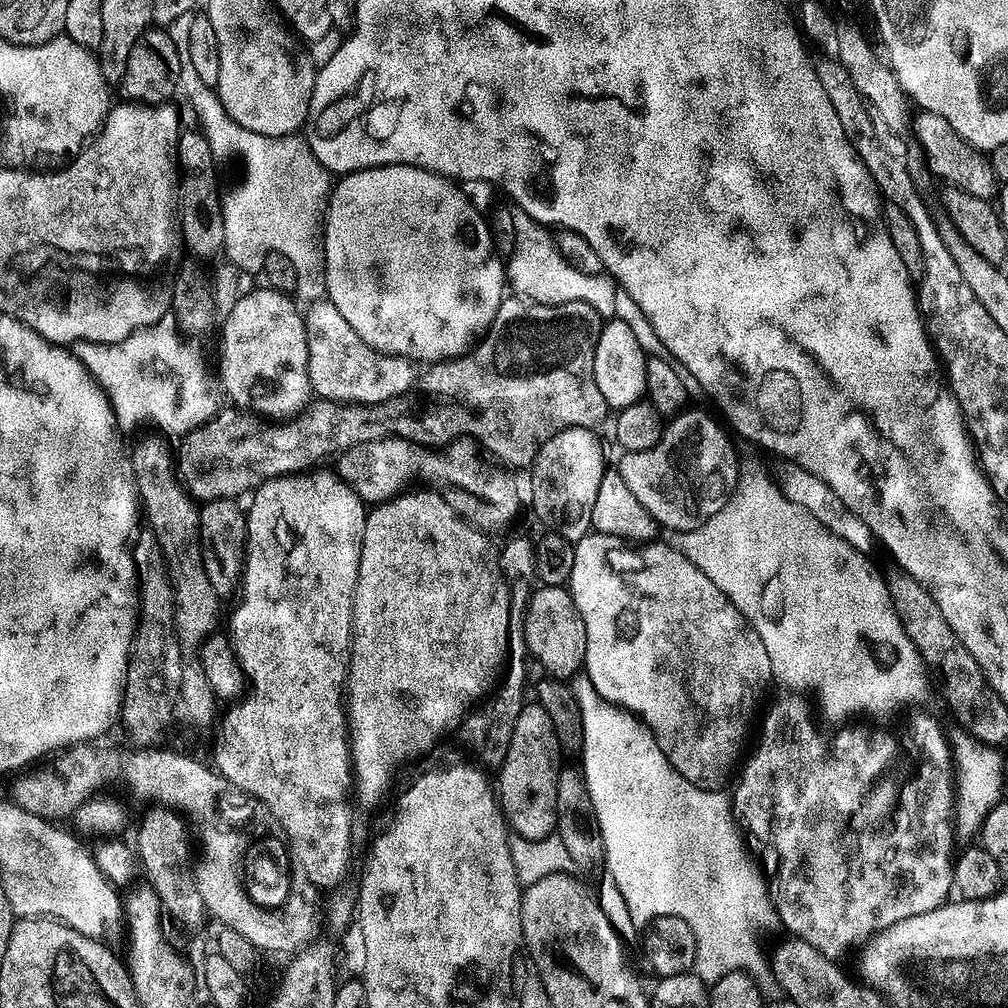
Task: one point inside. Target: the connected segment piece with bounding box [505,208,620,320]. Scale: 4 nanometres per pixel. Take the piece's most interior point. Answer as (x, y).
(536, 270)

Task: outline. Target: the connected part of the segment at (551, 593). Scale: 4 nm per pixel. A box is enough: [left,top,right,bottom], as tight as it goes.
[524,587,586,682]

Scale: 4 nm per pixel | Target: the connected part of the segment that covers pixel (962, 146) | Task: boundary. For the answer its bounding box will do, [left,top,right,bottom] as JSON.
[912,110,998,200]

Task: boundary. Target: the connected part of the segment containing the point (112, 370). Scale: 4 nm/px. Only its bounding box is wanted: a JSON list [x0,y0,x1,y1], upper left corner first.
[70,312,222,438]

